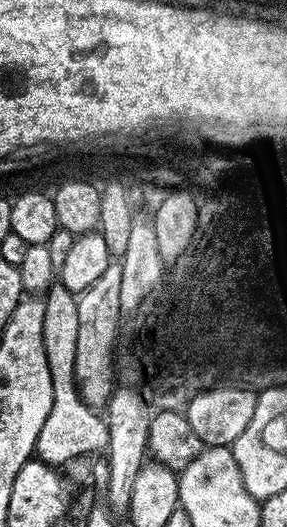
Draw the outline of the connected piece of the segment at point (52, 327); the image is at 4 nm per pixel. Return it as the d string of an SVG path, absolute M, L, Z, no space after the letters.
M60 282L47 289L44 314L44 342L46 356L53 378L53 404L40 436L35 453L50 467L63 467L78 456L103 453L109 444L107 419L83 399L75 378L76 345L79 338L79 306L75 293Z

